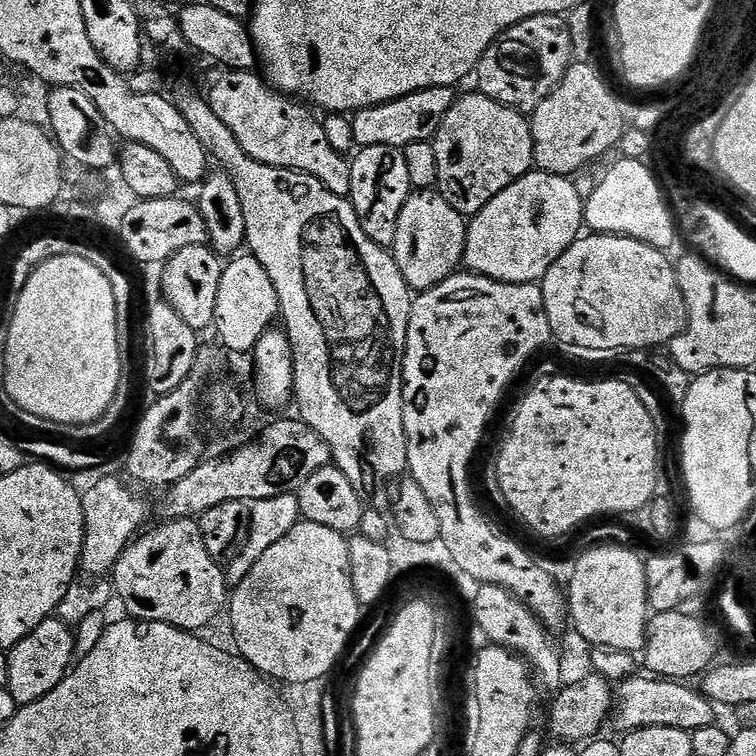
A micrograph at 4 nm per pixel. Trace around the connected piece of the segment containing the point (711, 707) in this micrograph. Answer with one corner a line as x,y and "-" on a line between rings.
637,674
628,680
619,681
614,692
614,724
620,734
627,734
639,728
670,726
683,732
702,730
702,726
717,723
717,705
713,704
703,691
692,689
693,685
679,680
653,678
648,674

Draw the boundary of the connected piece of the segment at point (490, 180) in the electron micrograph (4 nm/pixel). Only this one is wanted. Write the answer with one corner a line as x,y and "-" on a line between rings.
472,90
469,96
461,95
453,102
431,143
438,161
436,188
465,218
478,215
490,198
498,198
506,186
518,182
518,178
534,168
534,138
529,117
482,95
479,90

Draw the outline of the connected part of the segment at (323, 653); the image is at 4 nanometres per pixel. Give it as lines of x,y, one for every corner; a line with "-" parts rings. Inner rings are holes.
307,522
296,524
286,538
274,542
274,546
254,562
246,578
231,589
226,605
226,616
232,619
232,636
236,639
235,651
261,674
284,686
290,682
313,681
313,677
321,673
332,672
360,624
360,612
362,605
354,594
345,533

